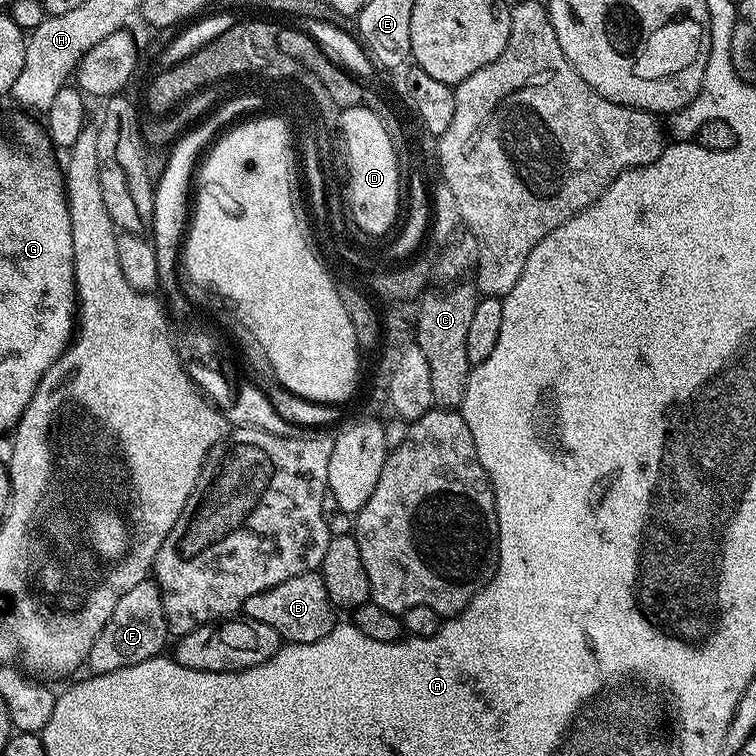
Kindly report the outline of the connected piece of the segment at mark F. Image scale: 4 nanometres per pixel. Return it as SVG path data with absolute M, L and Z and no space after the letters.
M149 578L138 582L118 598L118 606L114 606L114 614L102 626L102 634L94 638L94 646L90 646L90 654L86 661L89 673L101 676L114 670L122 670L126 666L138 666L138 662L146 662L150 658L161 655L165 651L164 643L170 640L166 614L164 613L164 596L160 593L160 585Z

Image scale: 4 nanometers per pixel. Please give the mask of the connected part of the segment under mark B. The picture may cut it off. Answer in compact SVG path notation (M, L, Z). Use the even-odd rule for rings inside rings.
M319 571L298 574L298 578L290 578L270 590L254 594L244 603L242 612L247 619L274 626L281 641L289 644L318 642L318 638L326 638L326 634L330 634L338 620L332 600L326 594L326 582Z

